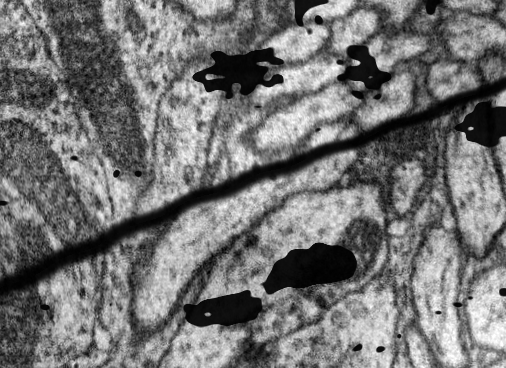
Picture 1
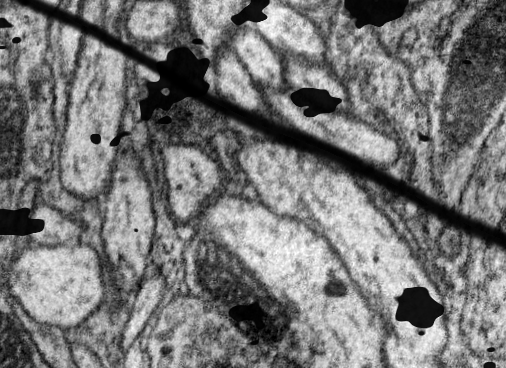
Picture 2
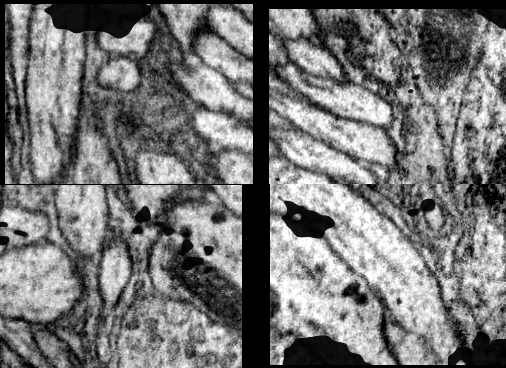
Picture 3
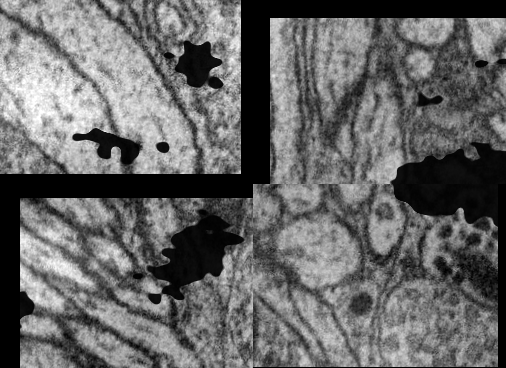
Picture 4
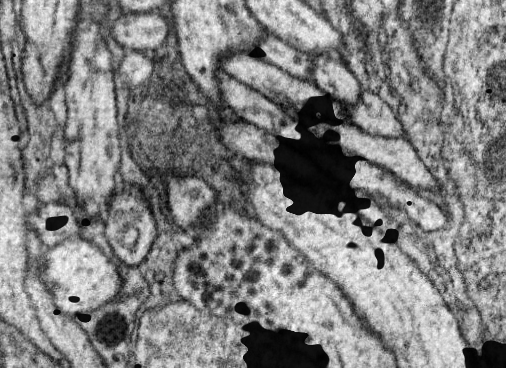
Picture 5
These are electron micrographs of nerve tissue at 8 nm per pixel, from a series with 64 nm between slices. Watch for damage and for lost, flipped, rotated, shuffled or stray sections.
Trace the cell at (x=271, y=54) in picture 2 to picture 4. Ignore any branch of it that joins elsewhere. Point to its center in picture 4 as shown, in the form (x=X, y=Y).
(x=34, y=217)

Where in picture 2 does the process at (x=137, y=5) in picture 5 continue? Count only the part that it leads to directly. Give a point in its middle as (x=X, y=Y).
(x=149, y=21)

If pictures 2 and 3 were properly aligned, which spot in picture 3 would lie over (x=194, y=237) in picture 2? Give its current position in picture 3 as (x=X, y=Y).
(x=150, y=231)

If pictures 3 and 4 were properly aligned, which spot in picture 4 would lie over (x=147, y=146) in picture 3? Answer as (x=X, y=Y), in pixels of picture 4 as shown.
(x=430, y=139)

